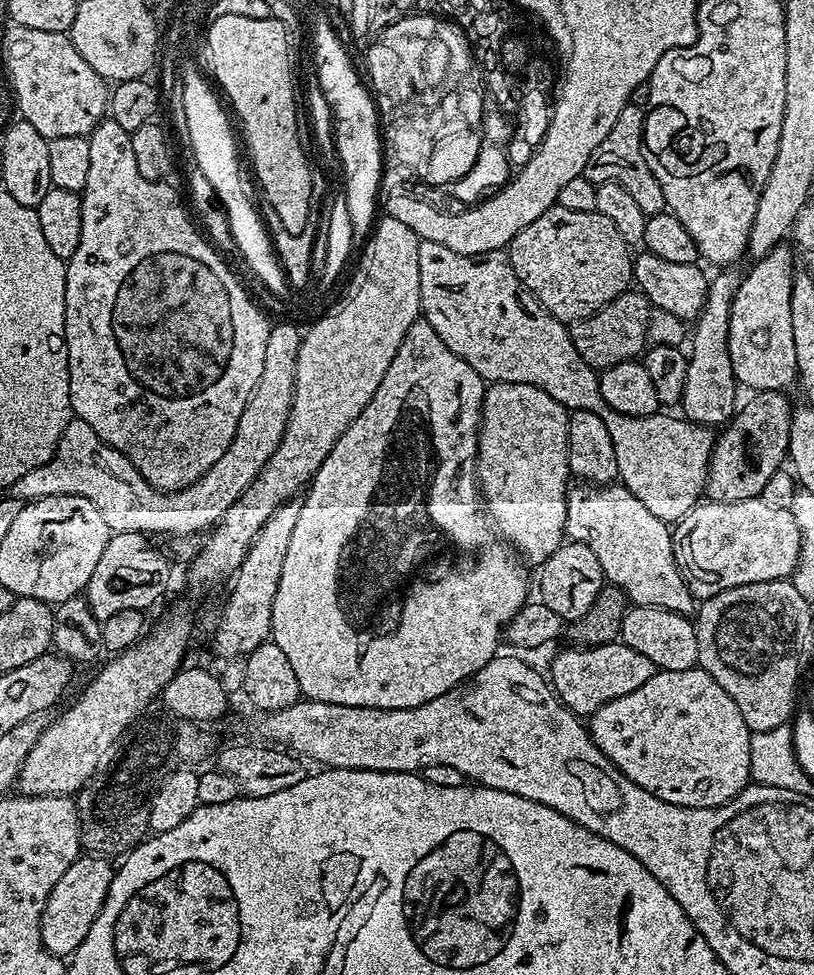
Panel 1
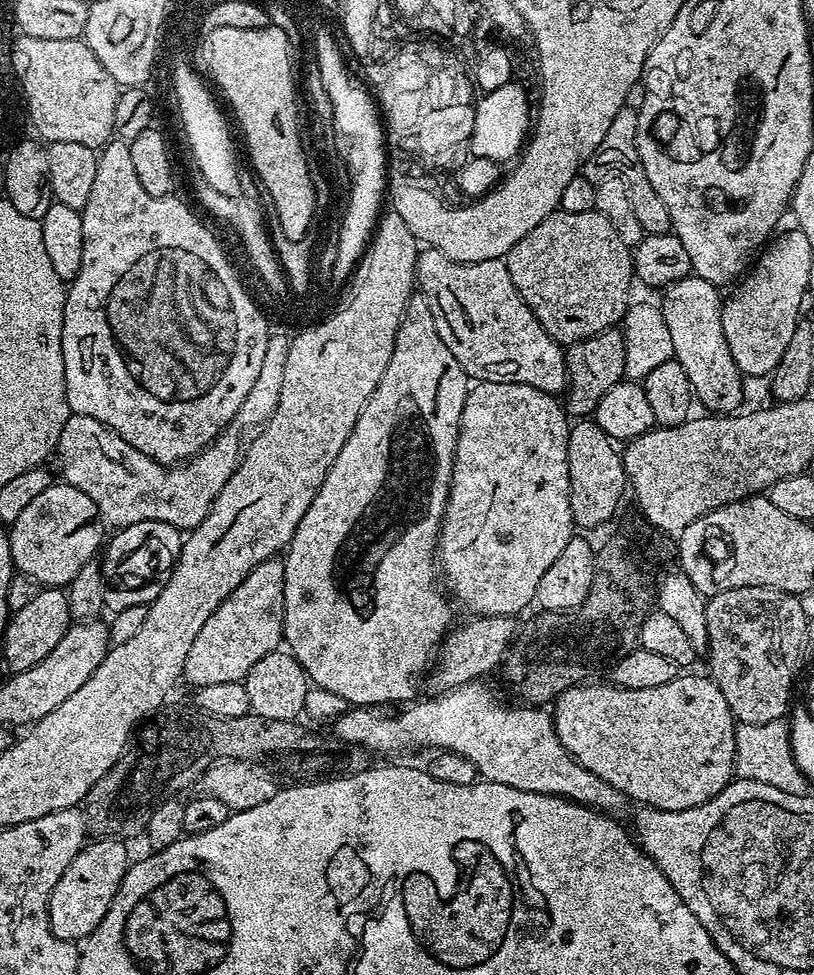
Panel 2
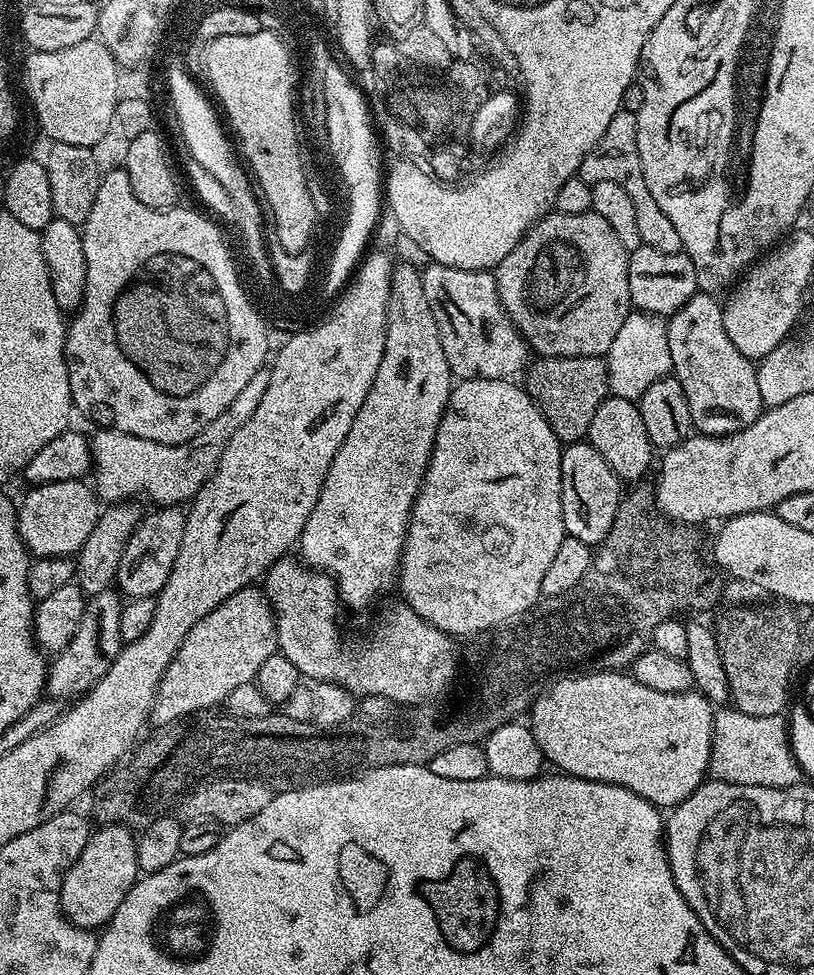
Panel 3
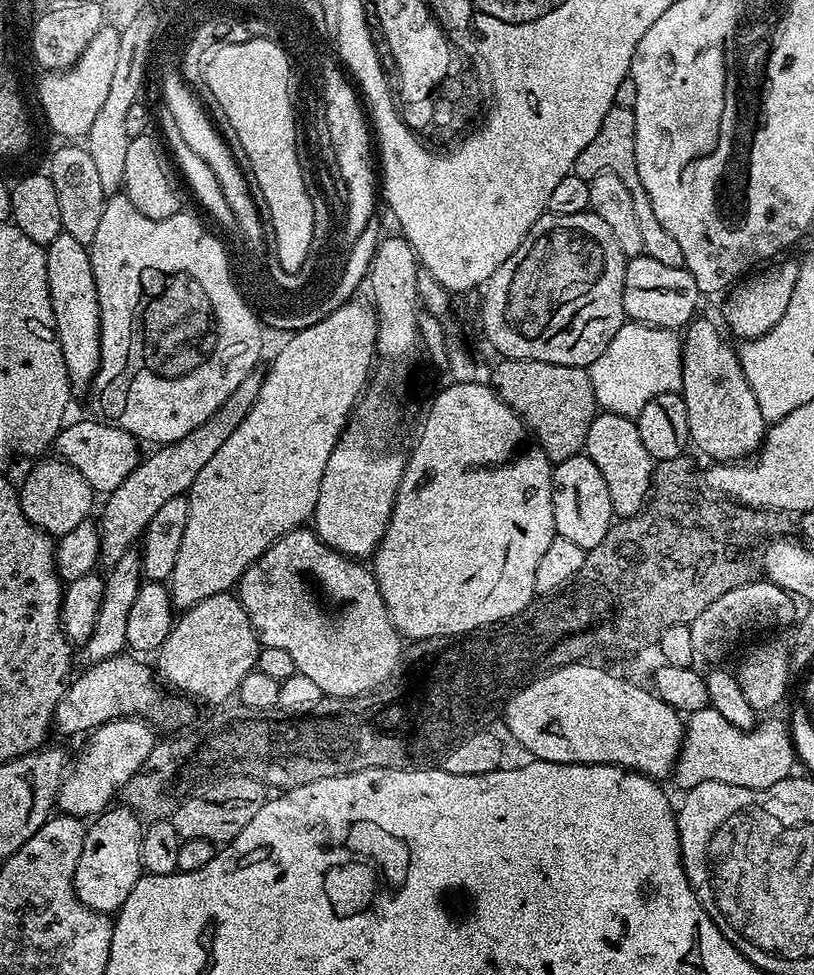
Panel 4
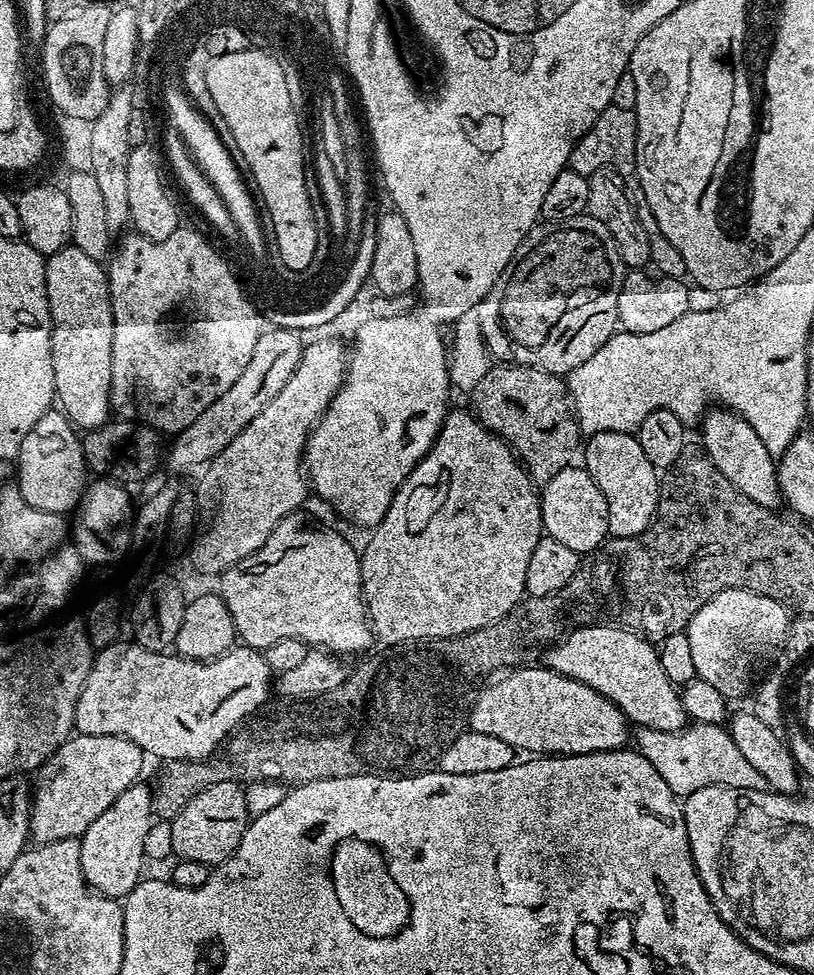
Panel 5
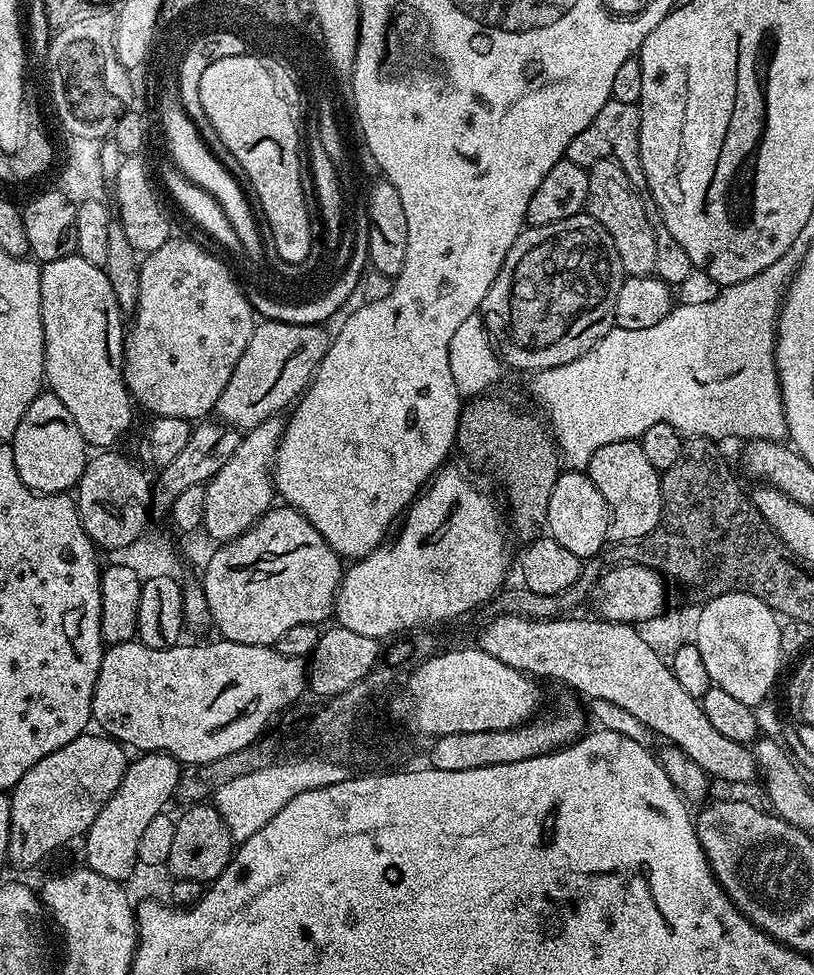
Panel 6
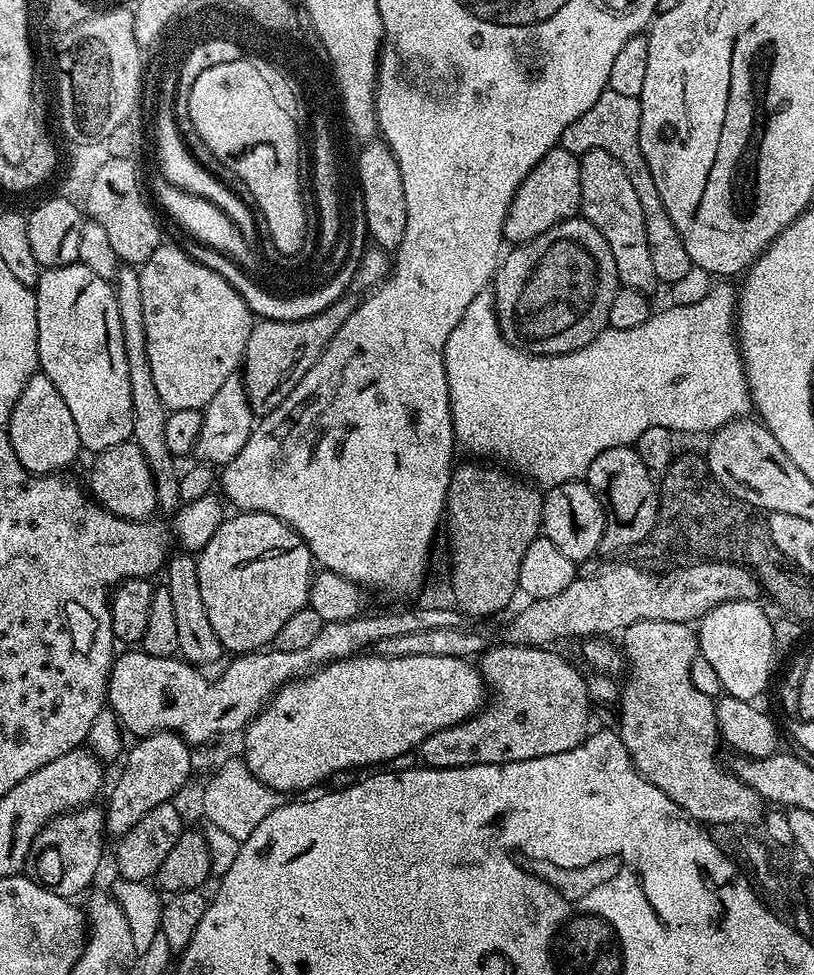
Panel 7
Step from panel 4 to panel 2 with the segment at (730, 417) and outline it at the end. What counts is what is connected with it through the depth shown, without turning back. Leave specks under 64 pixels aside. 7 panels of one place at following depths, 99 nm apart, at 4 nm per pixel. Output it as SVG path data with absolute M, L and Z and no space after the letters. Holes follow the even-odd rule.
M690 274L678 282L669 284L663 289L664 300L659 301L662 318L666 318L666 327L670 330L670 339L674 341L674 358L686 370L686 378L692 383L693 397L701 409L712 414L732 414L744 400L745 377L734 362L734 354L730 354L730 346L726 346L726 334L722 334L722 292L717 285L706 282L706 278Z

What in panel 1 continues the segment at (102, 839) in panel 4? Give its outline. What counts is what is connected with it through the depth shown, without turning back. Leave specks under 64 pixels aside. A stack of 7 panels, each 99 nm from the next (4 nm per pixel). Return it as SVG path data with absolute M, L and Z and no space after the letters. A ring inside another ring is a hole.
M81 854L70 870L58 878L54 890L50 890L50 898L46 898L46 910L42 910L40 919L42 942L50 954L61 958L71 957L78 946L82 946L82 938L90 934L90 926L94 926L94 918L98 918L106 902L114 875L114 864L108 860L111 859L104 854Z

